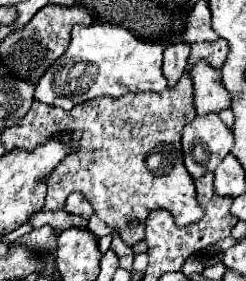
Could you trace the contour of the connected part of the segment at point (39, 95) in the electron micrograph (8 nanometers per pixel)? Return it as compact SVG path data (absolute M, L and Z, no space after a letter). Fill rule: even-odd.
M74 25L72 41L66 53L58 57L40 77L34 99L50 107L70 111L76 105L102 95L122 97L134 91L164 91L166 79L162 75L162 51L164 45L140 41L128 29L118 25Z

